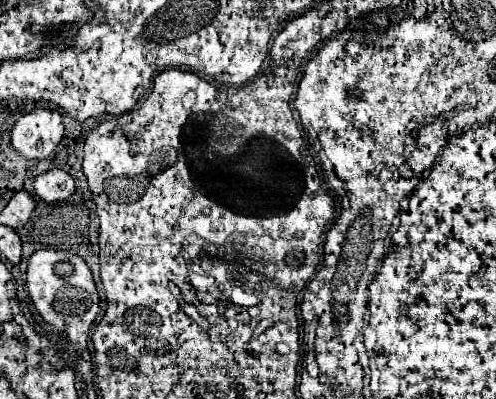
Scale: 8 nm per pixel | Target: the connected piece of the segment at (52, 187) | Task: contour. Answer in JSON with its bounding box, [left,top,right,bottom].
[34,169,76,203]

